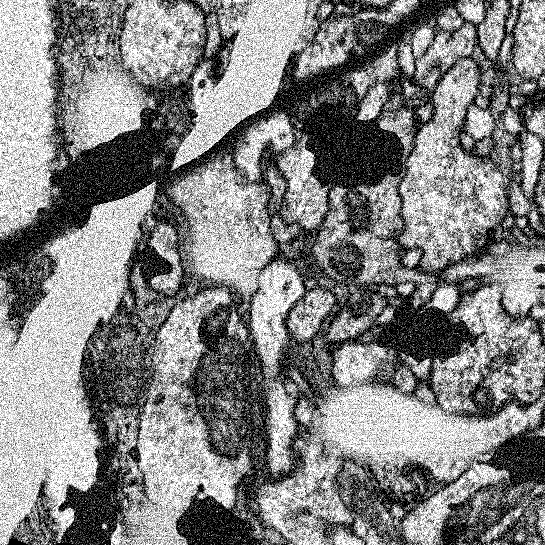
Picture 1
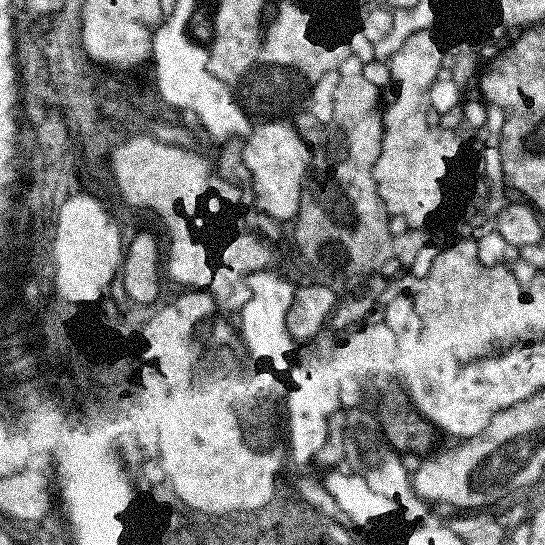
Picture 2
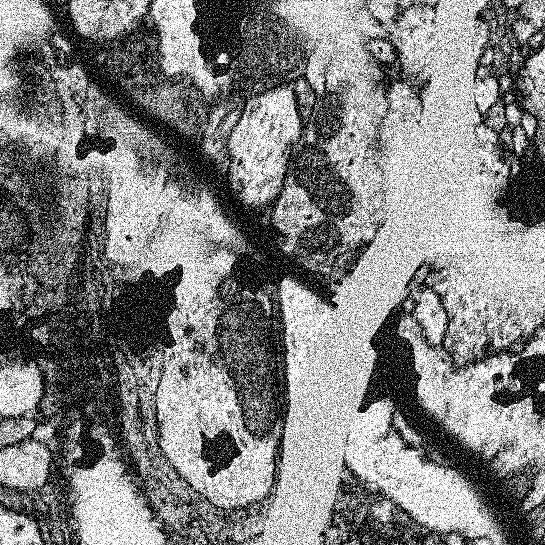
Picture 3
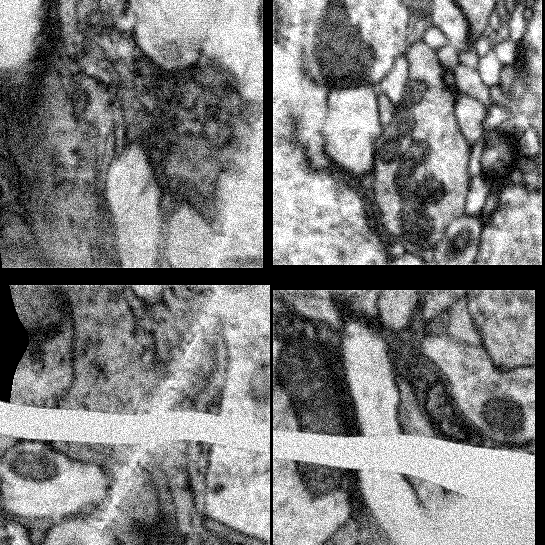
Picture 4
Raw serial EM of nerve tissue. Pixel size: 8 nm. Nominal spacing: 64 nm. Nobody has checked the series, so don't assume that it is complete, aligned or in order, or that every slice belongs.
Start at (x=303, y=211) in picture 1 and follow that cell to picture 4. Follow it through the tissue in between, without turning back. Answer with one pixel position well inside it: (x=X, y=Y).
(x=354, y=124)

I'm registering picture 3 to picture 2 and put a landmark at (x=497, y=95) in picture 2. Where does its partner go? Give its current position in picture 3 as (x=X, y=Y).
(x=534, y=96)

